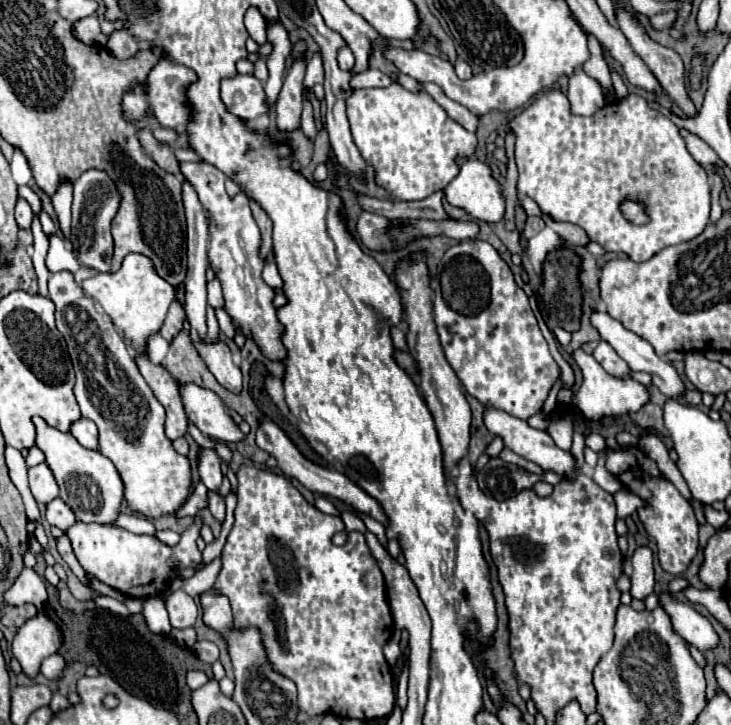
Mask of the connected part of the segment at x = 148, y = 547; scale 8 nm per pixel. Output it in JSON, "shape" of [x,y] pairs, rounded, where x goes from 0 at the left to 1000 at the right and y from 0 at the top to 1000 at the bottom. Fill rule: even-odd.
{"shape":[[[105,720],[100,728],[94,728],[92,739],[97,745],[100,761],[114,781],[116,789],[127,792],[138,803],[149,806],[152,811],[163,814],[166,819],[176,825],[212,825],[220,822],[228,811],[228,800],[234,800],[234,792],[242,792],[253,783],[278,783],[275,761],[267,750],[272,739],[275,720],[267,720],[259,731],[248,737],[245,750],[228,753],[212,739],[198,737],[182,737],[176,731],[168,731],[163,726],[152,723],[116,723]]]}

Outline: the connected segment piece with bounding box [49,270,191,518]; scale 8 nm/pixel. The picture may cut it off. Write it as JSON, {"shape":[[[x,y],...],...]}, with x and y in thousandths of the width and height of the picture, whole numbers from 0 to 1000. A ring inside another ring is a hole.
{"shape":[[[78,375],[67,386],[67,411],[73,414],[78,430],[78,455],[86,461],[92,472],[92,483],[103,508],[103,549],[111,563],[111,571],[127,579],[135,590],[135,623],[144,626],[160,646],[168,670],[171,690],[182,706],[196,709],[198,714],[220,714],[228,709],[239,709],[256,690],[261,679],[261,640],[256,629],[239,623],[237,610],[226,601],[226,566],[212,549],[209,538],[187,510],[182,488],[174,483],[168,466],[157,455],[149,436],[135,433],[130,425],[130,414],[119,411],[108,389],[97,375]]]}

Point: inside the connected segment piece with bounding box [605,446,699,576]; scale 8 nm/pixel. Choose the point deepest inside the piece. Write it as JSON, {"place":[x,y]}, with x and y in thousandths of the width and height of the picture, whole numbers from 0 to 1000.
{"place":[914,713]}

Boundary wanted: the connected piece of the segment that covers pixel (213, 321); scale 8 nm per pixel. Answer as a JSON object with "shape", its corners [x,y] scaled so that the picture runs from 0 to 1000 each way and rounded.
{"shape":[[[283,422],[283,463],[291,472],[300,469],[300,447],[297,447],[297,439],[294,439],[294,430],[289,422]]]}

